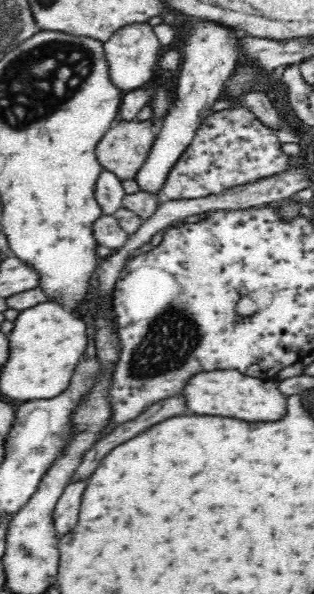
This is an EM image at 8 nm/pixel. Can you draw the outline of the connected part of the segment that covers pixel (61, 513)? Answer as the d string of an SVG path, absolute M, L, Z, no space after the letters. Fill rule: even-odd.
M85 478L85 480L75 480L75 482L69 483L59 497L53 515L59 537L75 528L77 516L79 516L79 504L81 504L88 480L89 478Z

